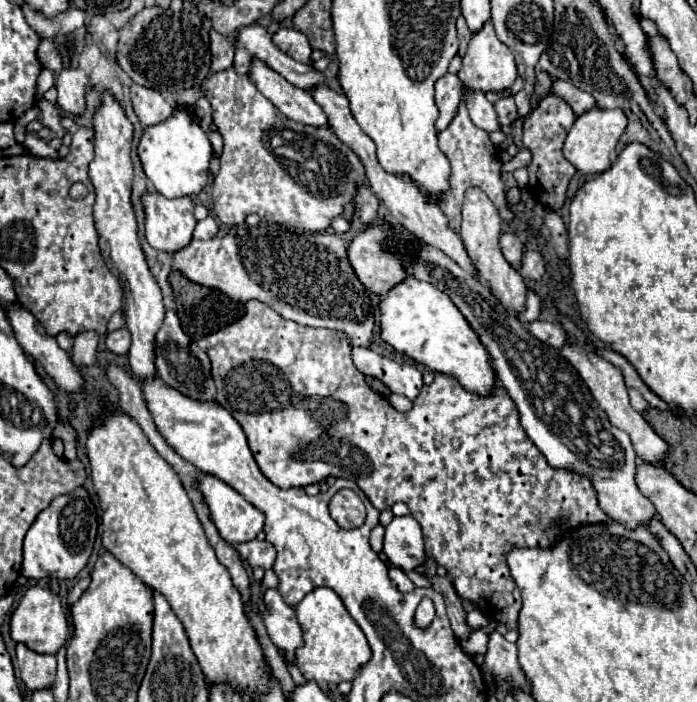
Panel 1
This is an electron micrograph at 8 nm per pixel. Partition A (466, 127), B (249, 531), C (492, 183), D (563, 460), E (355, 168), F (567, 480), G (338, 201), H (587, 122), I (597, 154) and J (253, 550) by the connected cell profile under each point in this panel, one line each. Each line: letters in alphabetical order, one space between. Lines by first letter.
A C
B
D
E G
F
H I
J

